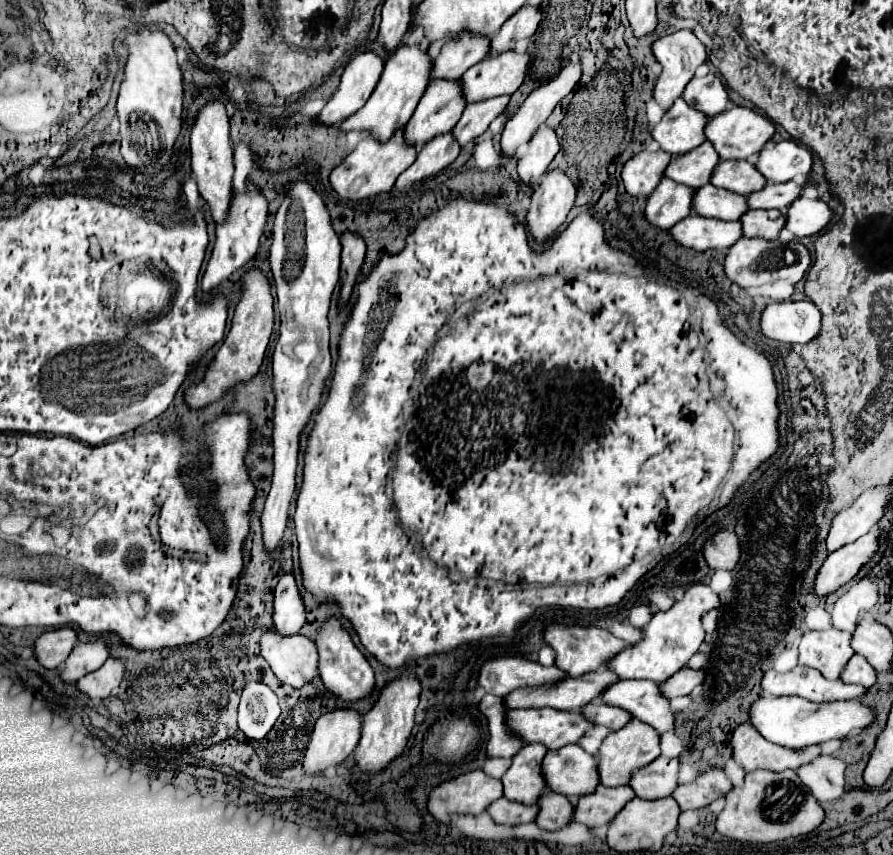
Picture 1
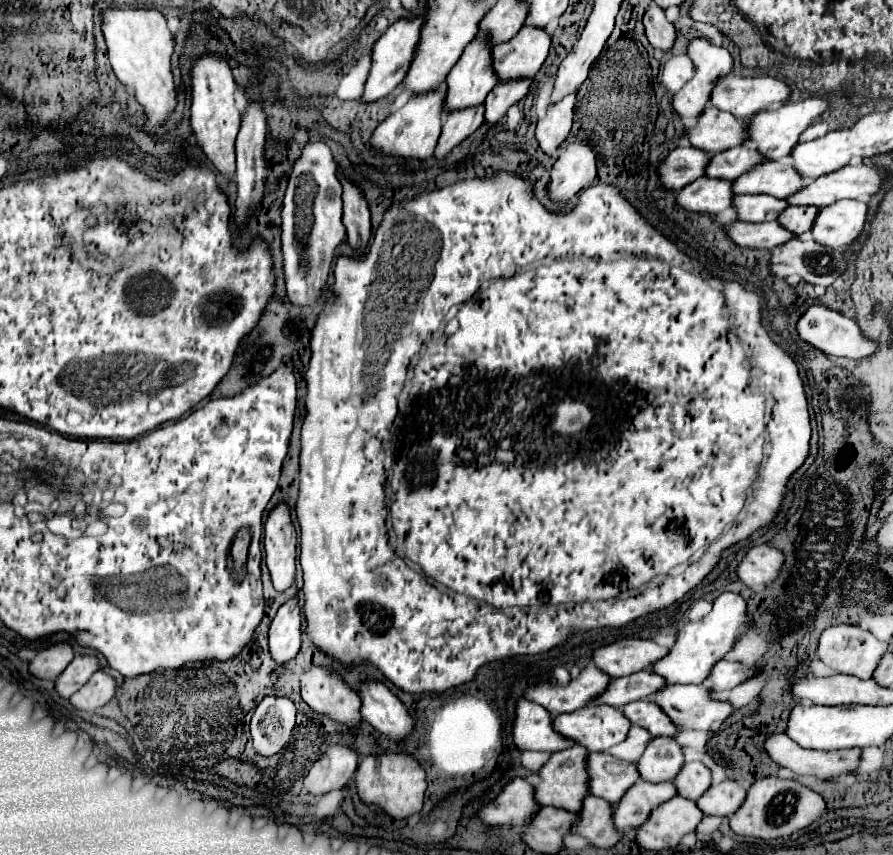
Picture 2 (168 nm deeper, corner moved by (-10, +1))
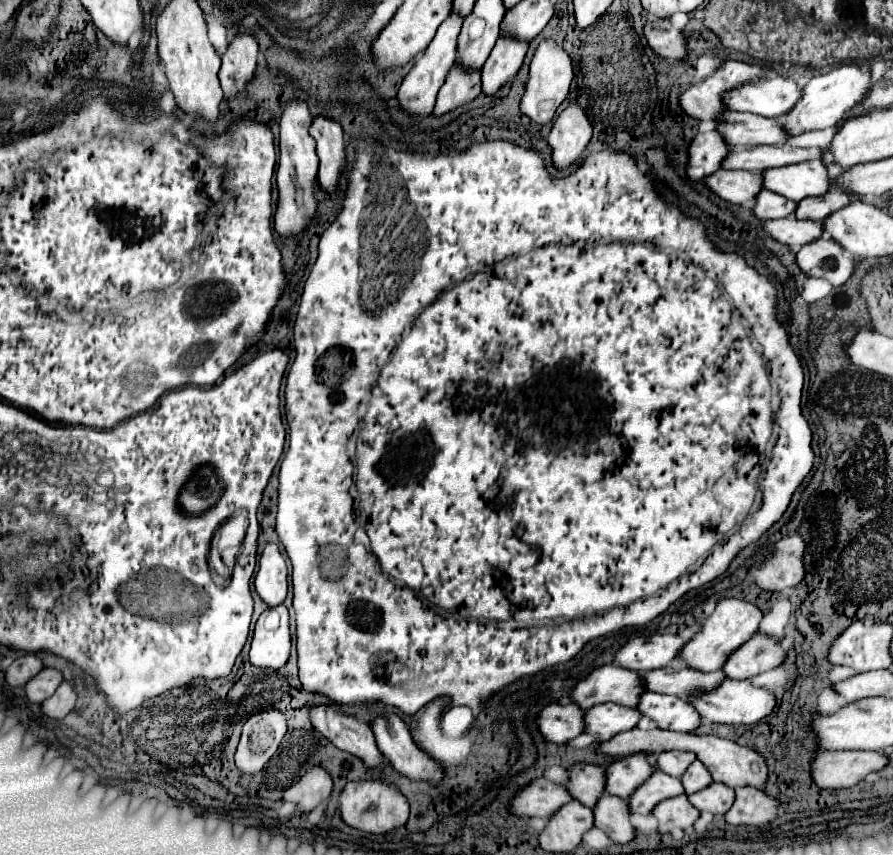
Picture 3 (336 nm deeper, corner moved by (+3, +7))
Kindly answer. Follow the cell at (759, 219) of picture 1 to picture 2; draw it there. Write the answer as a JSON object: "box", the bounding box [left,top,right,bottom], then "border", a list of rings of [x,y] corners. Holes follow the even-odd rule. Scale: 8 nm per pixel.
{"box":[778,206,820,236],"border":[[[790,206],[780,214],[778,220],[790,232],[794,232],[796,236],[802,236],[804,232],[812,230],[818,212],[820,212],[820,208],[816,208],[816,206]]]}

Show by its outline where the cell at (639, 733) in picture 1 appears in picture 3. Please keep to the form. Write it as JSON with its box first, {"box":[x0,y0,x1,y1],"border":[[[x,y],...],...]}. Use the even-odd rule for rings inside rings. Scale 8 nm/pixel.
{"box":[649,752,695,776],"border":[[[661,752],[661,754],[653,754],[649,756],[649,762],[653,764],[655,770],[661,770],[669,776],[681,776],[687,766],[695,760],[695,756],[691,756],[691,752]]]}

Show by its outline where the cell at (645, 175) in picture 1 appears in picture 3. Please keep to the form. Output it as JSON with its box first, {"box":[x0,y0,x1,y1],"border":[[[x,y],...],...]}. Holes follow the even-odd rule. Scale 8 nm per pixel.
{"box":[685,120,729,180],"border":[[[701,120],[700,122],[702,122],[702,131],[698,133],[702,134],[697,134],[687,148],[685,174],[689,180],[701,180],[703,176],[719,170],[723,156],[727,156],[729,152],[719,132],[715,132],[716,123],[712,120]]]}

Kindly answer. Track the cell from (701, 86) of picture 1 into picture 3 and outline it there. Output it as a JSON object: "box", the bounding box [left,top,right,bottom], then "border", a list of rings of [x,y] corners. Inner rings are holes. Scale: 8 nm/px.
{"box":[721,76,801,118],"border":[[[783,76],[753,78],[721,94],[721,102],[731,110],[753,112],[767,118],[777,118],[791,110],[799,100],[801,88],[795,80]]]}

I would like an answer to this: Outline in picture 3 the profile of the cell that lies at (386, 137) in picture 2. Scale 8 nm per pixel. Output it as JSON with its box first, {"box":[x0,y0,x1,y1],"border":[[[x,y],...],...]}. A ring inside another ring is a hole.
{"box":[397,16,463,118],"border":[[[449,16],[439,28],[437,28],[437,34],[435,38],[431,40],[431,44],[427,46],[427,50],[423,52],[423,56],[415,62],[413,70],[403,78],[403,84],[397,92],[397,100],[399,100],[399,106],[405,114],[409,116],[419,116],[419,118],[427,118],[431,112],[433,112],[433,104],[435,104],[435,96],[439,92],[439,88],[443,86],[443,80],[447,78],[449,70],[453,68],[455,64],[455,40],[457,40],[457,34],[459,34],[459,28],[461,28],[461,22],[463,18],[461,16]]]}

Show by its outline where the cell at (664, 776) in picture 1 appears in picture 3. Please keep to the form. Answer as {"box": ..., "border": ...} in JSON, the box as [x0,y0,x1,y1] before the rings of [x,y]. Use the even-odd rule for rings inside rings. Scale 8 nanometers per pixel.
{"box":[681,760,711,796],"border":[[[695,760],[681,776],[681,782],[683,782],[685,794],[689,796],[699,792],[701,788],[707,788],[711,784],[711,774],[707,772],[707,768],[703,768],[703,764],[699,764],[699,760]]]}

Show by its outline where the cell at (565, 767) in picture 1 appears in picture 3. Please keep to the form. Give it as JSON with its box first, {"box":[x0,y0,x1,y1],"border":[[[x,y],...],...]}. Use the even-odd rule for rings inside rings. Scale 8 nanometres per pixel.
{"box":[603,754,653,798],"border":[[[643,754],[617,758],[605,764],[603,768],[605,768],[605,790],[619,798],[631,796],[631,792],[639,784],[643,784],[643,780],[647,780],[647,776],[651,776],[653,772],[651,764],[647,762],[647,756]]]}

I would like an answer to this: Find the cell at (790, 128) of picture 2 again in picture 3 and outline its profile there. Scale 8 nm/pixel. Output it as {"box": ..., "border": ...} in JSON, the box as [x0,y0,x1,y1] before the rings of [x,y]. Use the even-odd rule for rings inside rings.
{"box":[779,64,873,138],"border":[[[843,64],[833,68],[827,74],[819,74],[813,76],[805,88],[801,90],[801,98],[799,102],[785,112],[783,116],[779,116],[779,124],[783,126],[783,130],[787,132],[789,138],[797,138],[801,134],[813,132],[813,130],[823,130],[829,126],[835,126],[839,120],[843,120],[847,116],[847,112],[871,90],[873,80],[871,80],[871,72],[863,72],[859,66],[855,64]]]}

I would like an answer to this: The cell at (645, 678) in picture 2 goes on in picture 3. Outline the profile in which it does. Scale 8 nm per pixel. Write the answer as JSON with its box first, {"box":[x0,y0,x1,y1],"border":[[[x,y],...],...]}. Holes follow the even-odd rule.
{"box":[639,662,725,698],"border":[[[671,662],[663,668],[649,670],[639,676],[645,690],[659,692],[659,694],[673,694],[681,698],[687,698],[689,694],[697,690],[711,690],[715,688],[715,684],[719,684],[725,678],[721,670],[703,674],[703,672],[695,672],[687,668],[681,662]]]}

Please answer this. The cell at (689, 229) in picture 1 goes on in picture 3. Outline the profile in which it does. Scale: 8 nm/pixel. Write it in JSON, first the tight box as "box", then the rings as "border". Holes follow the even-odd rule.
{"box":[761,216,823,248],"border":[[[795,216],[779,218],[779,220],[763,220],[761,222],[765,234],[769,234],[773,240],[789,246],[789,248],[801,248],[803,244],[817,240],[823,234],[821,222],[813,220],[797,220]]]}

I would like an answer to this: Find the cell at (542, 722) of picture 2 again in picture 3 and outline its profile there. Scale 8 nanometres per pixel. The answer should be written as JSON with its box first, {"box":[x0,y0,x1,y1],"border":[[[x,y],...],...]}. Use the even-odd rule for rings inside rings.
{"box":[535,704,583,744],"border":[[[547,704],[535,724],[547,742],[563,744],[583,732],[583,710],[575,708],[575,704]]]}

